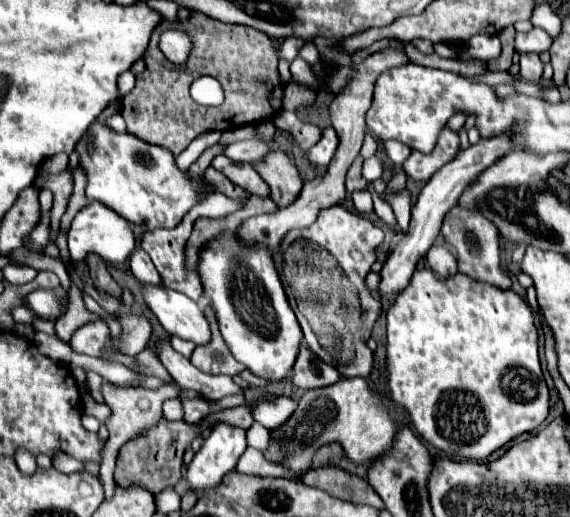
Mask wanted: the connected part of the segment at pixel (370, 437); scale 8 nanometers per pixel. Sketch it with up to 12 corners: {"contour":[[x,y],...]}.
{"contour":[[361,377],[305,391],[263,455],[299,479],[319,447],[369,461],[405,409]]}

